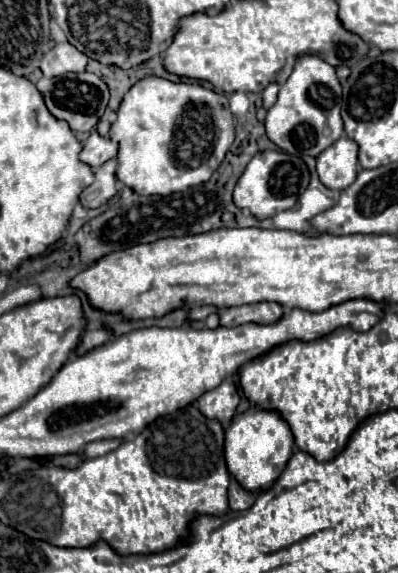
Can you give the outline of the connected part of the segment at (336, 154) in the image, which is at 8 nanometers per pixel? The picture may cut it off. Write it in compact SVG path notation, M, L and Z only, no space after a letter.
M339 138L333 146L323 150L317 158L317 172L321 182L331 190L343 190L355 182L359 146L351 138Z

